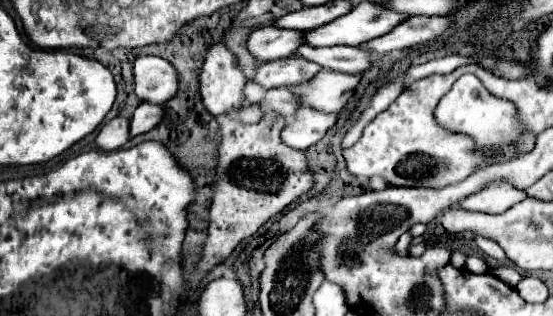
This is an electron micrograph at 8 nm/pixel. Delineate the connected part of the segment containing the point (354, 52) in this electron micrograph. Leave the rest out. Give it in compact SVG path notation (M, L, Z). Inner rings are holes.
M301 45L301 49L297 49L293 55L305 57L307 61L321 65L323 69L351 73L351 75L357 75L357 73L369 69L369 65L371 65L371 53L363 51L361 47L337 45L337 47L315 49L315 47L309 47L309 45Z

